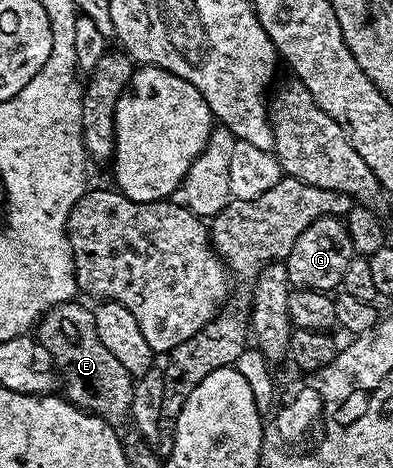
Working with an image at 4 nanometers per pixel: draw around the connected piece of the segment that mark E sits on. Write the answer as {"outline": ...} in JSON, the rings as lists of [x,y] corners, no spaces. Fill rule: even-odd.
{"outline":[[[77,299],[65,301],[45,310],[35,326],[35,337],[53,360],[60,384],[65,384],[64,396],[94,417],[118,423],[129,417],[135,378],[111,351],[107,351],[107,347],[103,347],[99,331],[95,331],[93,309],[79,302]]]}

